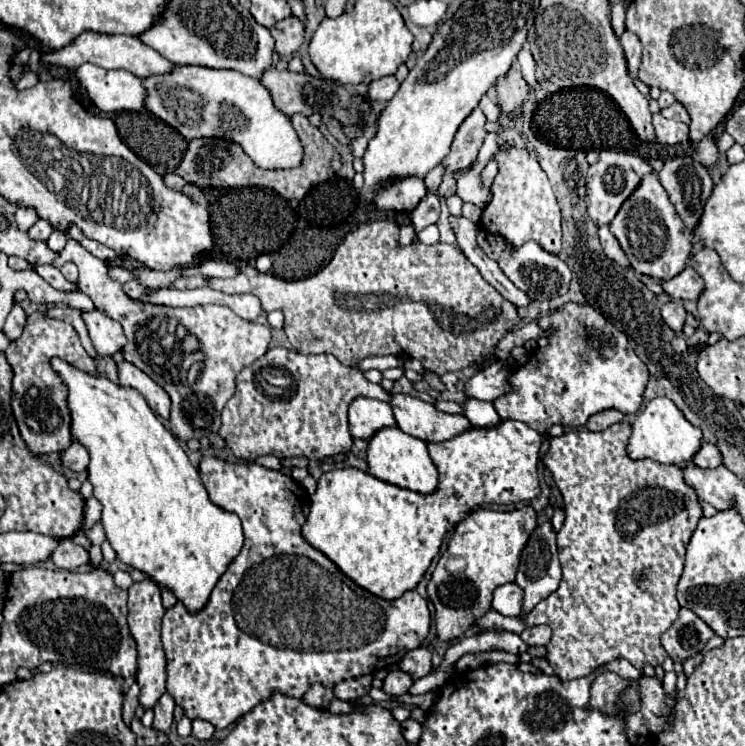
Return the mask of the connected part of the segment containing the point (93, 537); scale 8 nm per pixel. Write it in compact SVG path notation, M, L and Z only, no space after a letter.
M96 523L96 525L94 525L94 527L90 527L90 529L86 529L86 531L84 531L84 535L92 541L92 545L100 545L100 543L106 539L104 529L102 529L102 525L100 525L100 523Z

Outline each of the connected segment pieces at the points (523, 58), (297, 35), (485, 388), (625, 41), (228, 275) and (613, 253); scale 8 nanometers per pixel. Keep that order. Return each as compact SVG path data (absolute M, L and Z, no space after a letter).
M525 47L520 50L520 53L518 53L517 62L520 66L520 70L524 75L525 80L529 84L529 96L531 96L535 92L534 87L536 85L537 80L535 75L535 61L531 52L527 51L529 50Z
M296 17L282 19L274 27L270 27L272 37L276 39L276 53L280 55L292 55L300 49L302 39L304 39L304 27Z
M500 361L490 363L488 367L484 367L480 373L474 373L464 383L466 395L482 401L494 401L496 397L508 393L510 391L508 379L506 379L508 371L510 371L508 363L500 363Z
M624 31L620 37L620 45L624 51L624 59L628 65L628 75L633 79L638 90L643 94L649 94L649 87L638 79L638 70L640 67L640 55L642 55L642 45L638 41L636 35L632 35L630 31Z
M206 261L200 267L183 267L183 276L194 276L198 273L208 275L208 277L218 277L218 279L232 279L242 273L242 269L236 263L228 261Z
M600 227L600 229L598 229L598 233L600 233L600 243L602 243L602 249L604 249L606 257L608 257L608 259L612 259L614 263L618 263L620 267L628 269L628 267L630 267L630 263L628 263L628 259L626 259L626 255L624 255L624 251L620 249L620 243L616 241L616 237L610 233L610 229L608 229L608 227Z

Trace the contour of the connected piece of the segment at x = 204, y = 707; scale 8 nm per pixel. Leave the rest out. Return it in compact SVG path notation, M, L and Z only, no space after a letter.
M202 457L198 471L200 471L202 483L204 483L212 503L216 503L218 507L222 507L226 511L234 511L242 519L242 529L244 529L246 539L244 539L244 547L242 547L240 555L230 563L226 573L220 577L220 581L216 583L216 587L214 587L214 591L212 591L212 595L202 611L198 611L196 615L190 615L182 603L176 603L172 609L166 611L164 621L162 621L162 645L164 645L164 653L166 653L166 673L168 673L166 689L174 697L176 705L180 705L184 709L188 719L204 719L204 721L210 721L216 729L224 729L230 723L238 721L244 713L248 713L256 703L268 699L268 695L272 691L284 691L286 695L302 697L312 683L322 683L326 687L334 687L344 679L362 677L362 675L368 675L368 673L374 673L380 669L394 667L400 663L400 659L408 651L422 645L422 641L428 635L428 627L430 627L428 603L416 591L406 591L402 597L398 597L394 601L384 601L384 599L360 589L324 553L320 553L312 545L308 545L300 535L300 529L306 521L306 515L302 511L302 503L292 493L292 489L298 487L298 483L294 479L286 477L280 471L270 471L258 463L230 463L230 461L220 459L220 457Z

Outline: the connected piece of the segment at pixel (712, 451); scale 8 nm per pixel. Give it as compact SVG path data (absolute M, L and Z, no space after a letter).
M702 443L700 451L688 463L694 465L694 467L700 467L700 469L706 469L706 467L712 469L712 467L718 467L720 465L720 453L716 451L716 447L712 447L708 443Z

